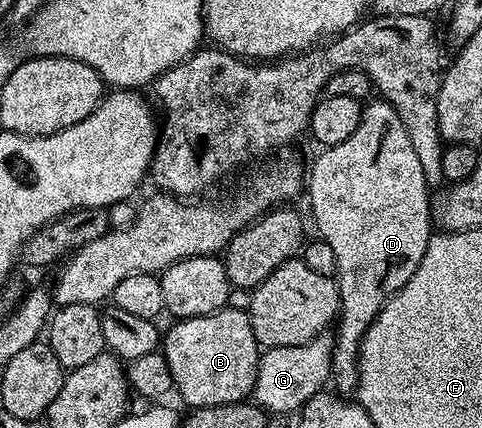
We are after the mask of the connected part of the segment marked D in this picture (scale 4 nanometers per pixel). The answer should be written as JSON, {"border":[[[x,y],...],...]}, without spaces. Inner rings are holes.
{"border":[[[375,99],[364,104],[357,131],[353,131],[353,135],[349,135],[345,143],[326,146],[320,153],[323,154],[309,165],[305,197],[311,200],[311,217],[315,220],[316,231],[319,232],[316,234],[325,243],[329,243],[333,256],[337,258],[335,277],[339,287],[339,333],[334,334],[331,381],[340,394],[351,395],[356,392],[359,383],[359,344],[363,341],[365,331],[371,326],[384,303],[398,289],[405,287],[409,279],[413,279],[425,255],[427,244],[431,242],[433,197],[432,194],[427,194],[429,186],[425,171],[421,167],[421,159],[417,159],[417,151],[413,151],[409,131],[405,131],[401,115],[397,115],[397,111],[388,101]]]}

